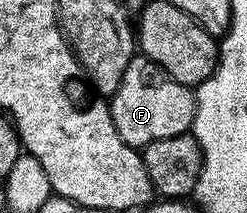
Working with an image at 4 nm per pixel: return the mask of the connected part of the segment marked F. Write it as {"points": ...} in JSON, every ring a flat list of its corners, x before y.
{"points":[[134,56,122,76,122,84,110,95,114,128,126,144,137,148,149,146,154,140,166,136,187,134,196,115,196,95,193,87,183,86,158,64,143,56]]}

